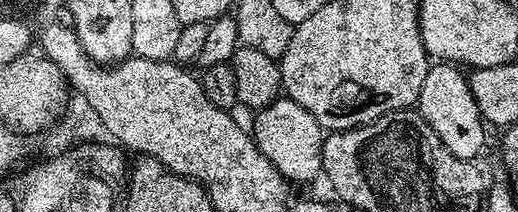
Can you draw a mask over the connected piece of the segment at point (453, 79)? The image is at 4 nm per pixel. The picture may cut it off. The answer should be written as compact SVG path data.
M445 61L431 65L428 77L424 77L424 85L420 85L416 110L424 121L428 121L428 125L432 125L432 133L444 141L452 154L461 159L473 160L486 143L488 127L476 105L476 97L472 97L469 78L458 71L461 70L455 64Z

